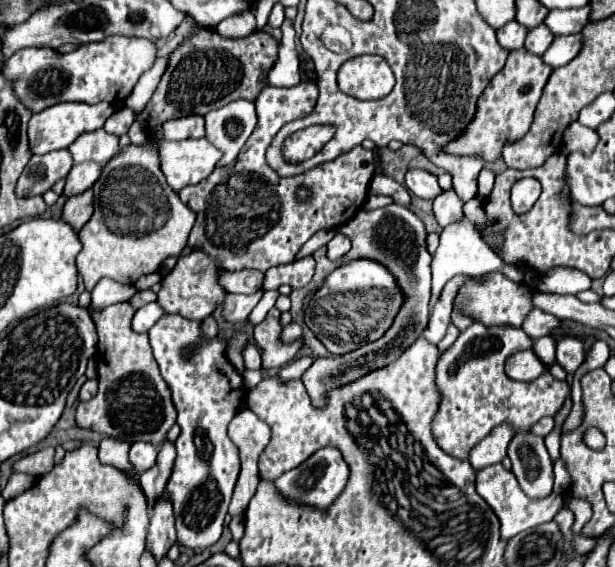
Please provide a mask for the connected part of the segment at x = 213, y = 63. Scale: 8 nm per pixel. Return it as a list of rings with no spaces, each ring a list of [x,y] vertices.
[[[201,28],[195,36],[185,38],[169,56],[161,82],[137,116],[143,128],[165,124],[165,120],[217,110],[233,100],[255,102],[259,92],[269,84],[267,74],[277,62],[279,42],[267,32],[253,32],[245,38],[227,40],[215,28]]]

